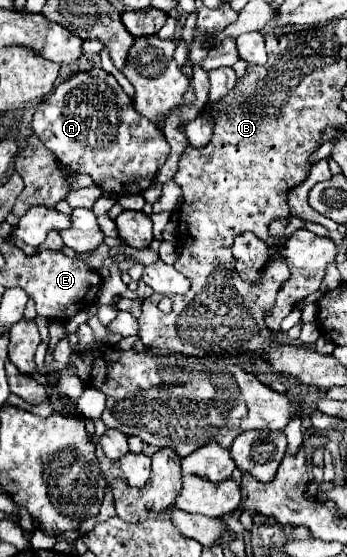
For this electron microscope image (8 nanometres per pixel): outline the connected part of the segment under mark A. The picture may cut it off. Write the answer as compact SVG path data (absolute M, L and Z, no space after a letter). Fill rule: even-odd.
M104 69L78 73L58 85L56 91L38 105L32 121L32 131L60 163L66 163L66 167L76 173L90 175L102 191L110 191L112 195L132 195L146 191L150 185L154 185L156 173L166 163L170 153L170 145L166 143L164 135L156 127L150 127L150 123L146 123L146 119L134 111L132 101L122 91L118 81Z

